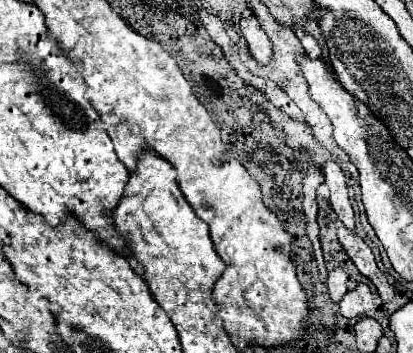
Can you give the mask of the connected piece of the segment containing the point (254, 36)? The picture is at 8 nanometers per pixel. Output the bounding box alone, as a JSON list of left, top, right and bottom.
[239,17,273,65]

